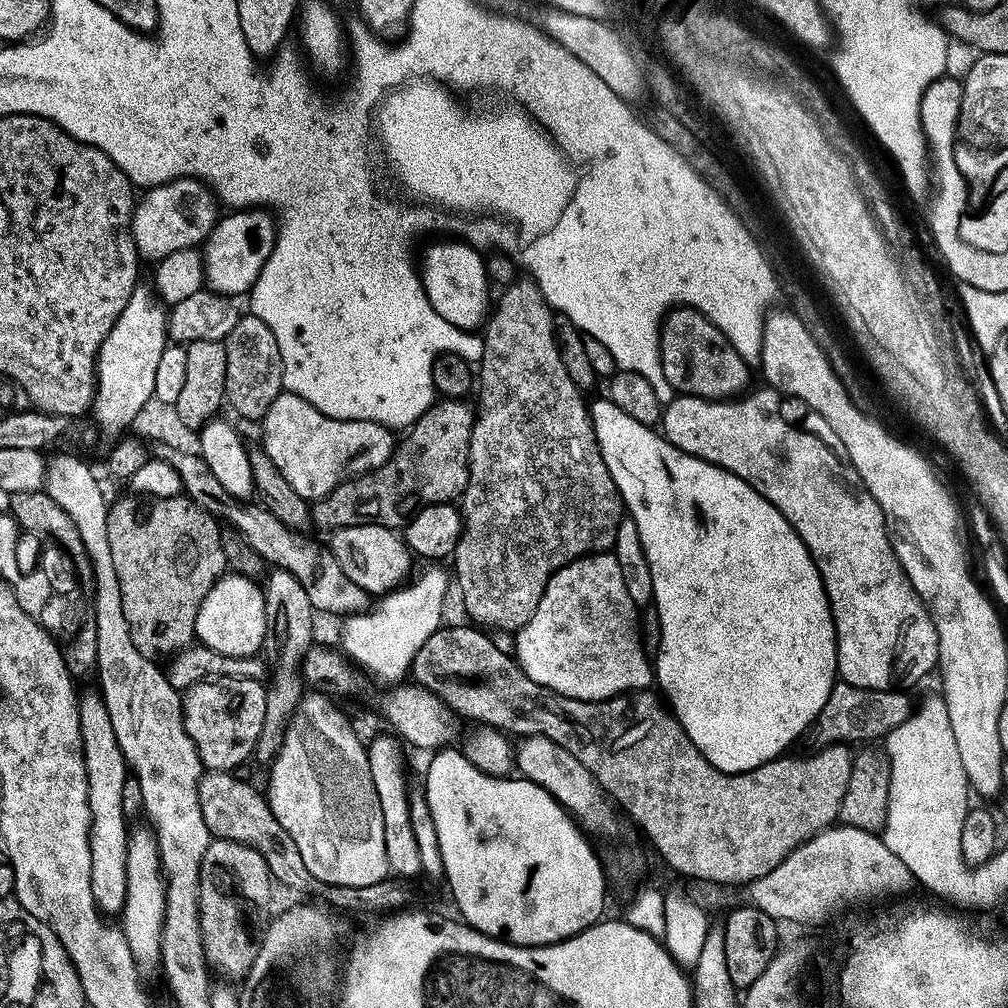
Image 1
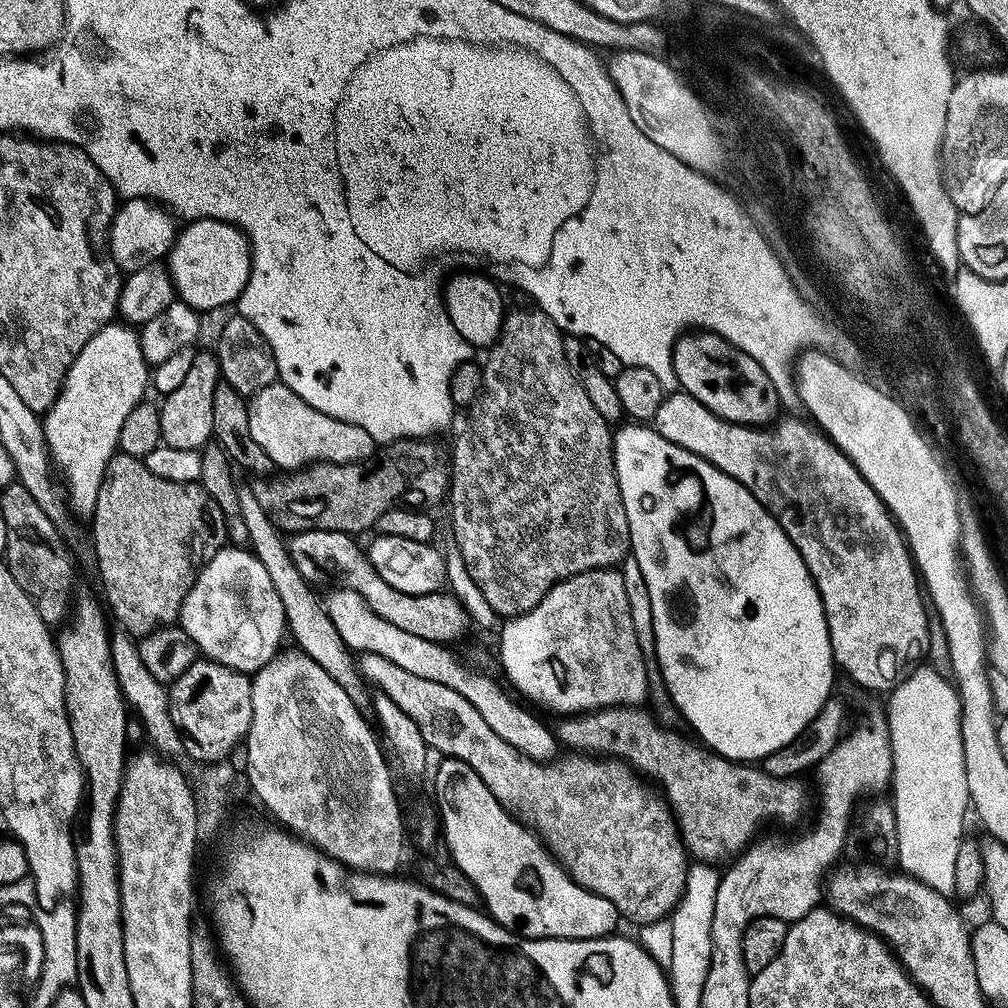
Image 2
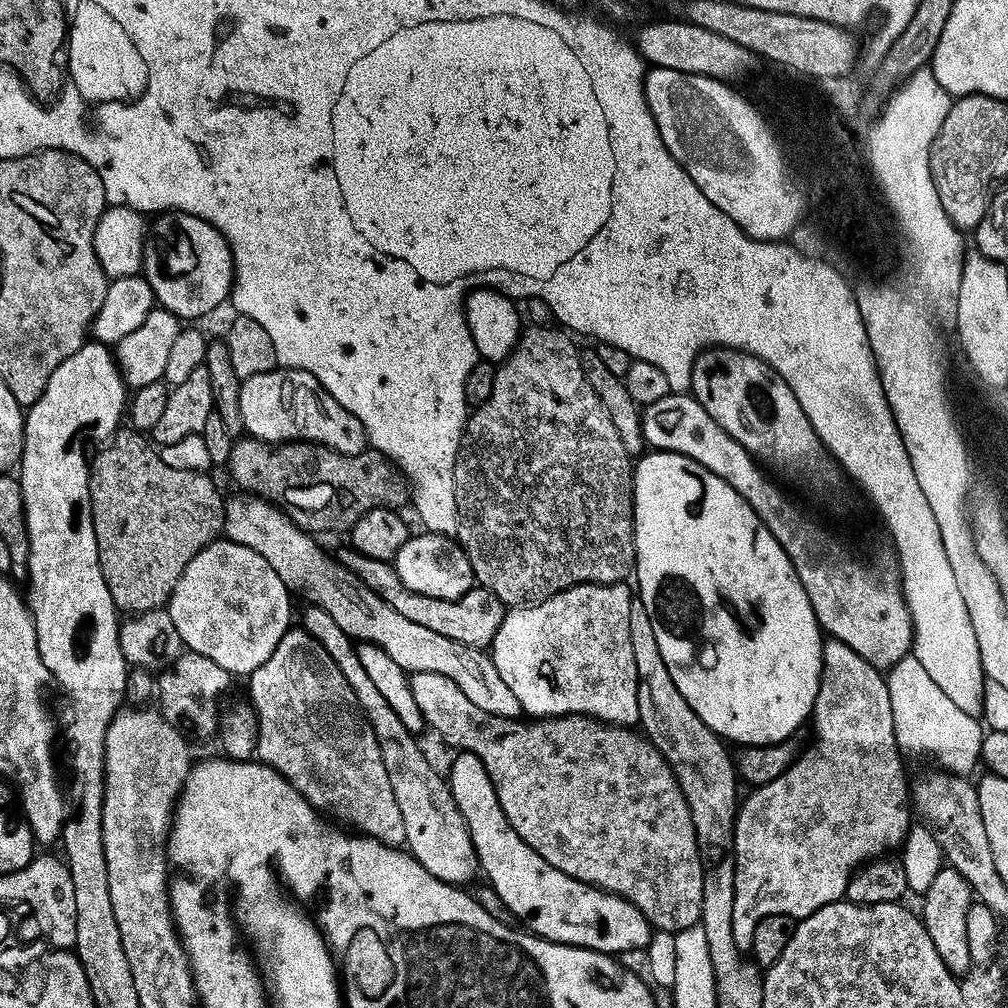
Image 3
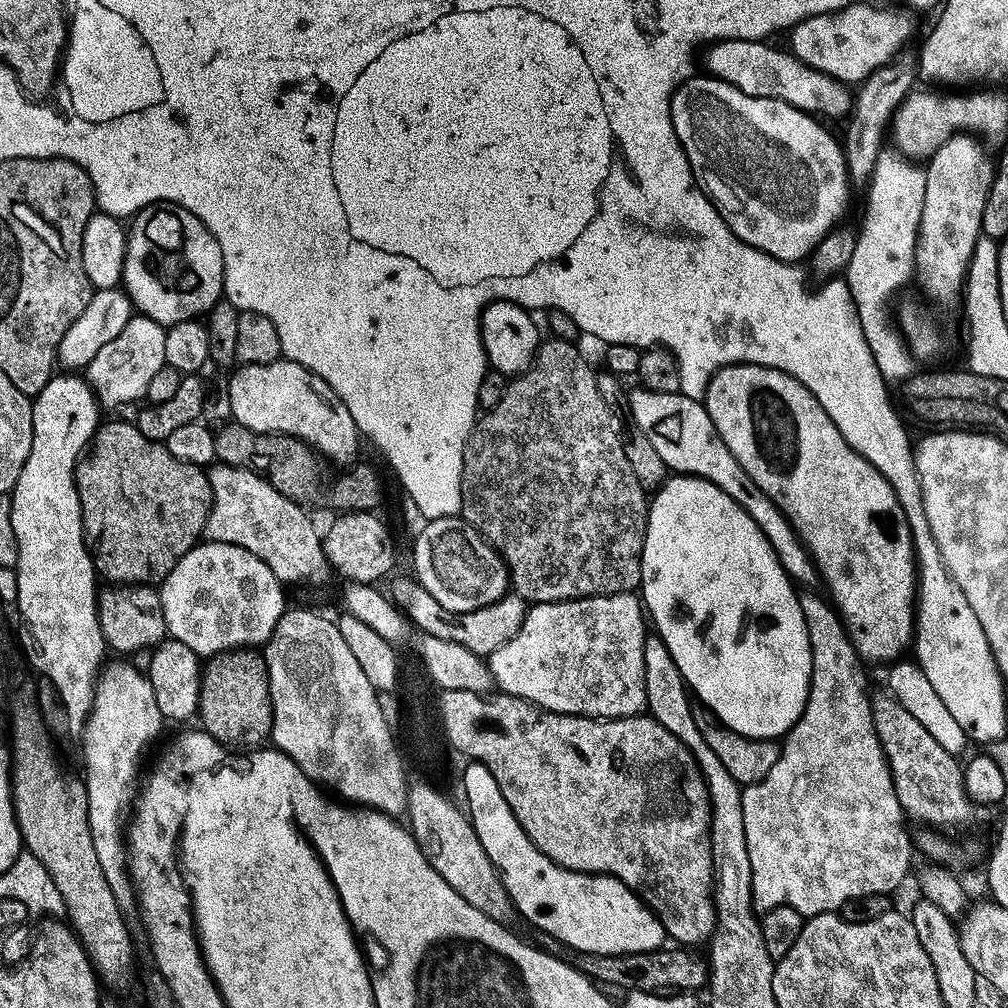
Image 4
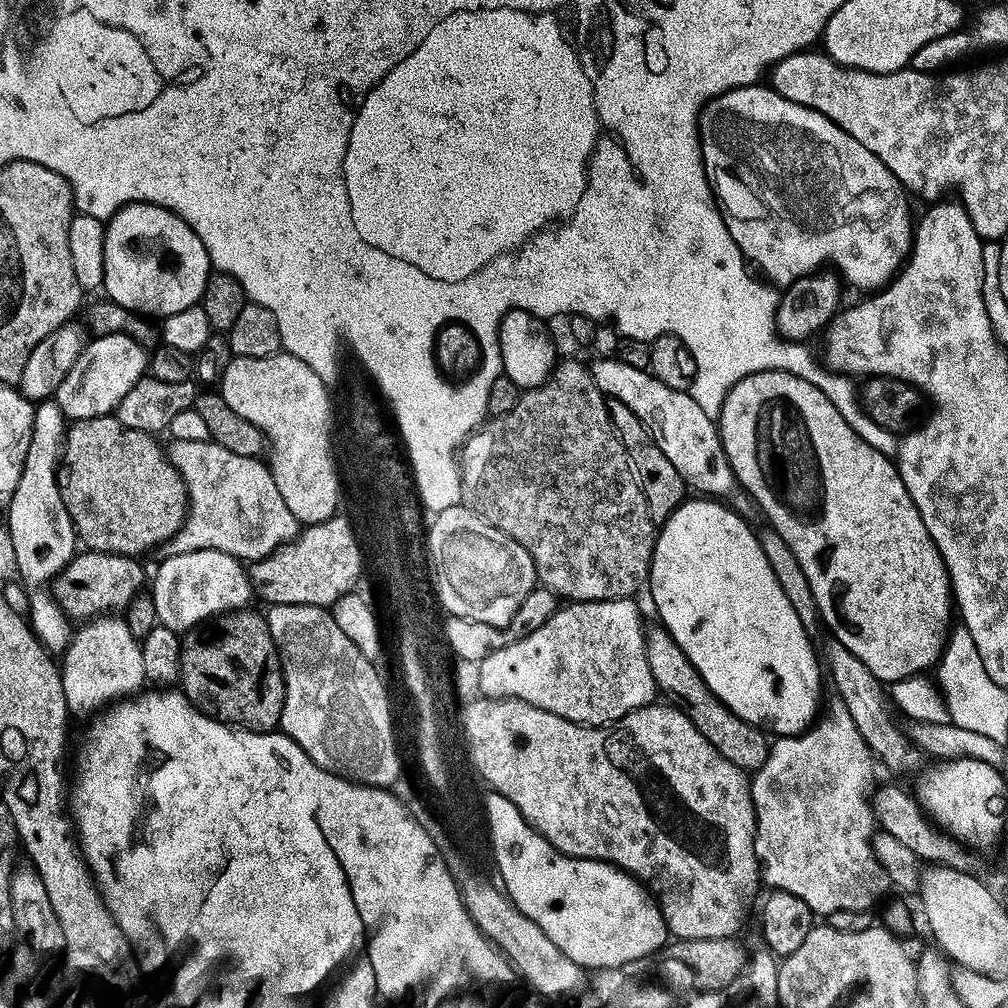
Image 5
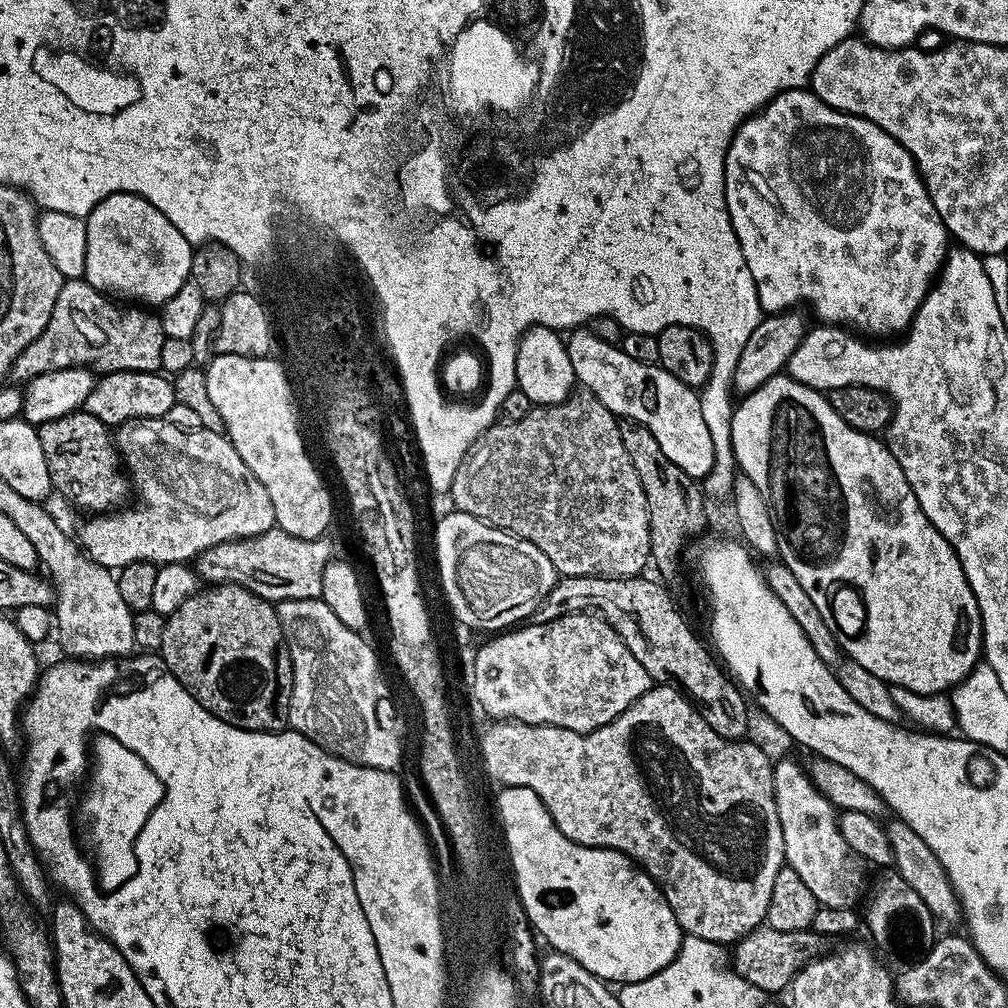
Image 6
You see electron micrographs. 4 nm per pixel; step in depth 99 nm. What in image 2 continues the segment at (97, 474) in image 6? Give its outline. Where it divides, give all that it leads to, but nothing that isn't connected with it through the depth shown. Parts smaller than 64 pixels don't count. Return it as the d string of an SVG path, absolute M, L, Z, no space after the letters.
M117 451L110 458L90 523L100 582L108 598L107 609L120 623L117 625L133 638L149 636L160 628L175 625L197 573L229 543L222 510L218 510L218 502L214 502L201 483L159 477L147 468L141 457L132 456L129 452Z

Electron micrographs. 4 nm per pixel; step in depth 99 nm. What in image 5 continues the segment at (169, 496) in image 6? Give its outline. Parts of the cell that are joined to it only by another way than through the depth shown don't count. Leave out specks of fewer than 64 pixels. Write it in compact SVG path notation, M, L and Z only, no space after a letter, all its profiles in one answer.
M173 439L167 445L168 461L184 479L188 491L188 517L166 545L167 555L188 551L224 551L241 562L266 558L298 534L298 521L278 494L271 467L263 459L234 454L226 446L204 441Z

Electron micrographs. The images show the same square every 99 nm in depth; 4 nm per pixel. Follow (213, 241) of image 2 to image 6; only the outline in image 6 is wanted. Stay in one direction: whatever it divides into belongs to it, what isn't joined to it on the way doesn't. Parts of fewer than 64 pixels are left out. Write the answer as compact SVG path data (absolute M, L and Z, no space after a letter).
M112 192L98 201L86 218L86 266L82 278L105 294L129 296L132 299L129 301L144 306L163 306L178 294L178 290L182 290L184 284L189 283L193 251L193 241L187 240L168 215L155 208L149 200L133 192Z

